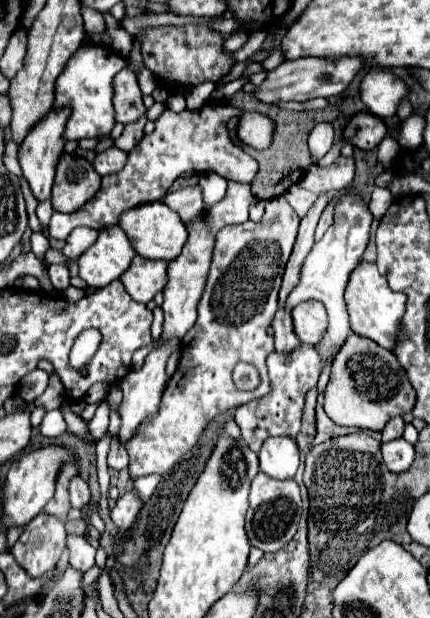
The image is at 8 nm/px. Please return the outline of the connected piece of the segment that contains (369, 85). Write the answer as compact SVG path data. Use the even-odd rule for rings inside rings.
M367 69L359 83L361 101L381 119L395 115L395 109L407 91L405 81L395 77L389 69Z

